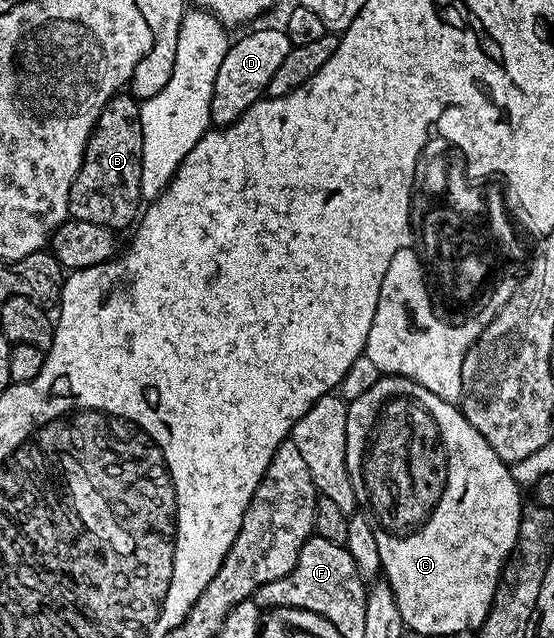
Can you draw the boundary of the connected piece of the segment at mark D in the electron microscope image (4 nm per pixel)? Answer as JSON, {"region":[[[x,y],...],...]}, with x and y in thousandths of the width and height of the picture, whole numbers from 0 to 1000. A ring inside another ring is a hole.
{"region":[[[471,44],[424,64],[412,74],[406,92],[386,124],[384,154],[379,160],[381,190],[390,199],[408,199],[449,166],[473,155],[495,111],[514,97],[527,72],[513,45]]]}

